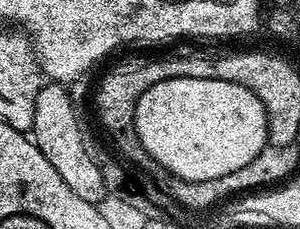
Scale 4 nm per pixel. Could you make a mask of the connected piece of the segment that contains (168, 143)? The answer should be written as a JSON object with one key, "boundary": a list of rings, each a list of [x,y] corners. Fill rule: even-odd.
{"boundary":[[[168,78],[159,84],[151,84],[143,96],[139,96],[139,104],[135,104],[134,128],[143,144],[143,148],[153,157],[154,162],[164,173],[182,178],[185,182],[198,182],[199,180],[215,180],[219,176],[227,176],[227,172],[236,172],[243,168],[243,164],[251,164],[269,141],[268,138],[268,116],[255,92],[243,88],[243,84],[235,84],[231,80],[215,80],[214,78]]]}

